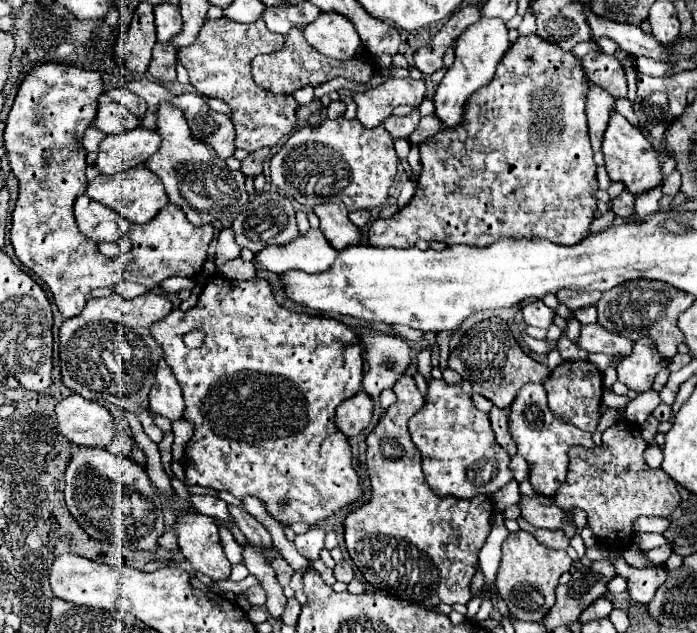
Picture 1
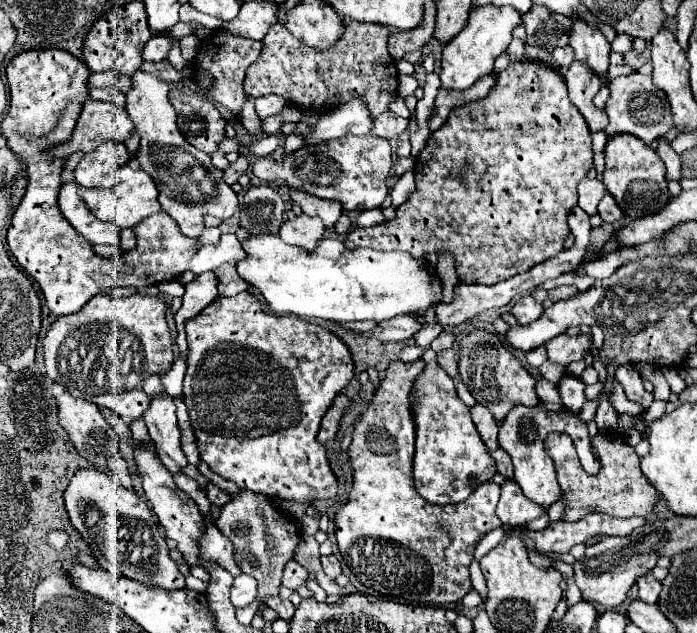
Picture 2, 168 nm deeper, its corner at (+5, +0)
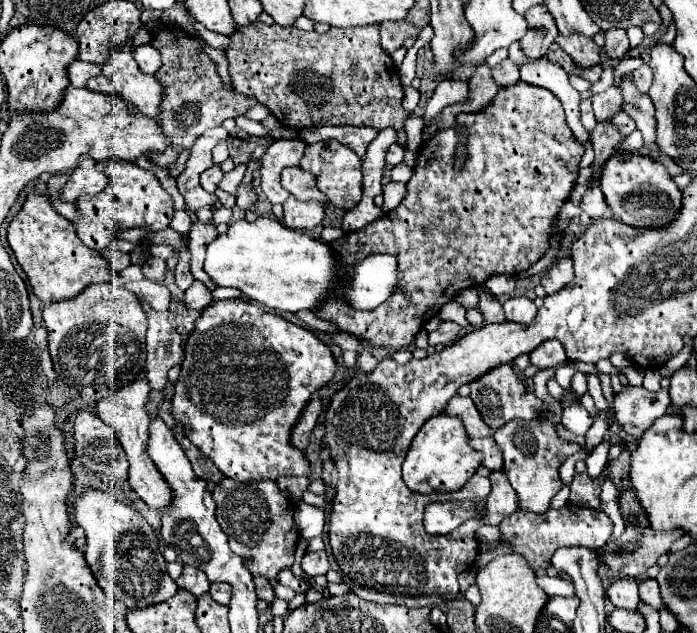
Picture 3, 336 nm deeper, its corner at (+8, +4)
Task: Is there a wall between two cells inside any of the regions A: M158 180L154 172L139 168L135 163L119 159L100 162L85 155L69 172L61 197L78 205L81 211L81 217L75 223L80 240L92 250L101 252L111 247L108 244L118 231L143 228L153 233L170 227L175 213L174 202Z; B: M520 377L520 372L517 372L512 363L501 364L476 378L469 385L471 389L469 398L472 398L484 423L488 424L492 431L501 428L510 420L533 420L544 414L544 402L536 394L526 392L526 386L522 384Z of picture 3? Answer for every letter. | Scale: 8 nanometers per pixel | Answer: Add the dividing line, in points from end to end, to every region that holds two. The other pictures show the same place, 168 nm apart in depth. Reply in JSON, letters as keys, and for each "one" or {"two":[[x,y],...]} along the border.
{"A":{"two":[[107,161],[104,170],[108,181],[105,186],[96,193],[80,196],[75,202]]},"B":"one"}

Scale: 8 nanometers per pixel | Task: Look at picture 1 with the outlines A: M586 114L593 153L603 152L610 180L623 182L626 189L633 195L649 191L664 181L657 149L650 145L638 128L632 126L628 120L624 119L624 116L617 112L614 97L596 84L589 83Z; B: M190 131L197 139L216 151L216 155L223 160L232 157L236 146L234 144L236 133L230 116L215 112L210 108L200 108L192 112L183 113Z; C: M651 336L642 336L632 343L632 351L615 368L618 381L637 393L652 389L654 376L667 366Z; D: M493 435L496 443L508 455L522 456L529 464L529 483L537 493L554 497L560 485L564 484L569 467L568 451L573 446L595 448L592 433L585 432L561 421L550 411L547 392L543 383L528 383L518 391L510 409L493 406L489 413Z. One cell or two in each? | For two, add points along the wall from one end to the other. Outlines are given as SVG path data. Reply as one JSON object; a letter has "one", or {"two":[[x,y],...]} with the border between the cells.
{"A":{"two":[[614,108],[607,119],[602,135],[601,150]]},"B":"one","C":"one","D":{"two":[[507,409],[508,429],[515,444],[517,454]]}}

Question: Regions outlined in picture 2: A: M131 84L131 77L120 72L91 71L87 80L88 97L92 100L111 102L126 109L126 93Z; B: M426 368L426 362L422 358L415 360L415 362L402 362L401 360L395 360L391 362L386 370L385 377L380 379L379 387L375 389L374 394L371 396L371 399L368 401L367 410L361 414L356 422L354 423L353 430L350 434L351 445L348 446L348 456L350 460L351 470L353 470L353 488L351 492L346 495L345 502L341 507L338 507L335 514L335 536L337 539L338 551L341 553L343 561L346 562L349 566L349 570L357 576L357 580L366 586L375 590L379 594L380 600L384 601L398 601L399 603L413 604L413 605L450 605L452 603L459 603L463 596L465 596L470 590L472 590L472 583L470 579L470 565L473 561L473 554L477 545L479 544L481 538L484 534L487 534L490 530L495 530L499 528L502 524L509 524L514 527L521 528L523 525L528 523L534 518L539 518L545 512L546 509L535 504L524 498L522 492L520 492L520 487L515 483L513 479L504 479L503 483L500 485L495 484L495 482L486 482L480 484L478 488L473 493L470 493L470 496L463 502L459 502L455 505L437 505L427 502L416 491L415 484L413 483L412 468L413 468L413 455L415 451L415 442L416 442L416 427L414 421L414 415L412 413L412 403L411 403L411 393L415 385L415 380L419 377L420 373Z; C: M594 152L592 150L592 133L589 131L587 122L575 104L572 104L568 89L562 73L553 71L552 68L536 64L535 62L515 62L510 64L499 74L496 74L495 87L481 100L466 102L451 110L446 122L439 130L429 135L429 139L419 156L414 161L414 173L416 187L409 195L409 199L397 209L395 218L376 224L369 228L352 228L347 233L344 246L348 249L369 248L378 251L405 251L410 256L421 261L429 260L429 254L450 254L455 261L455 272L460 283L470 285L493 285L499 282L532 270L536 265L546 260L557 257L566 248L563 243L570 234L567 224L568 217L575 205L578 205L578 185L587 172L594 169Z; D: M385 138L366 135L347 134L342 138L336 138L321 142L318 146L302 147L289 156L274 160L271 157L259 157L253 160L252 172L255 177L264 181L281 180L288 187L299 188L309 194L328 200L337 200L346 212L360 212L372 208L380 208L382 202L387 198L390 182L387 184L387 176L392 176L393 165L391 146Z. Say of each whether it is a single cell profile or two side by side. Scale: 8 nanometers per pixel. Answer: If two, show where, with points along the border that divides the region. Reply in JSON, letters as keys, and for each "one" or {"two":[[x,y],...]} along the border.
{"A":{"two":[[88,89],[93,86],[104,87],[110,85],[117,87],[125,93]]},"B":{"two":[[500,485],[495,513],[502,523]]},"C":"one","D":"one"}

